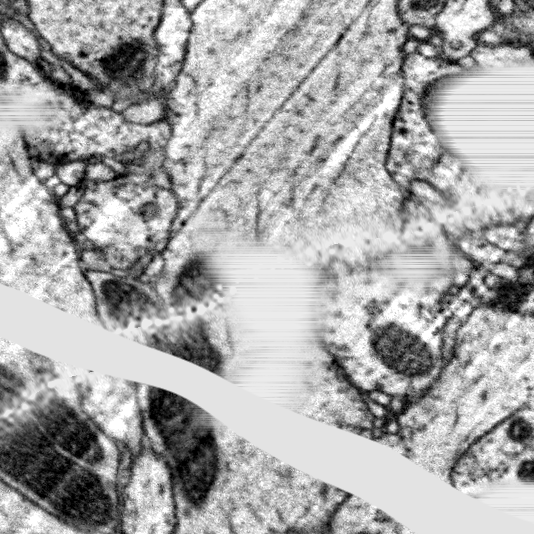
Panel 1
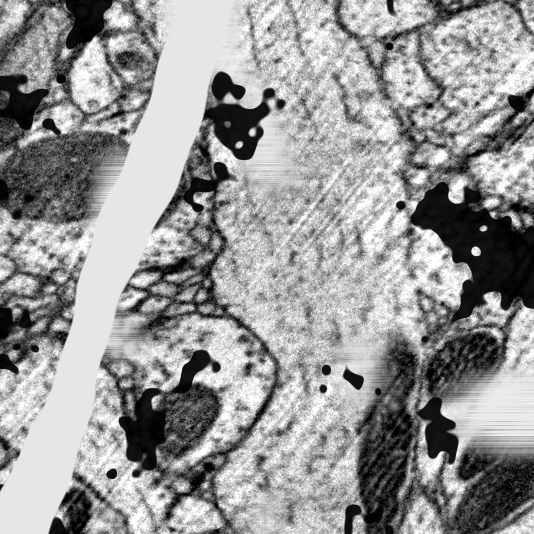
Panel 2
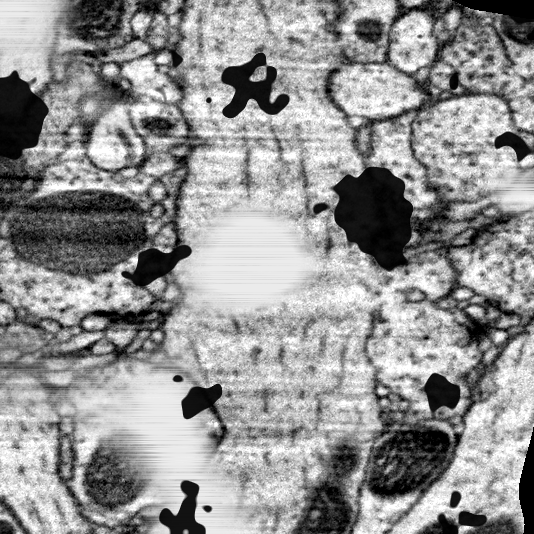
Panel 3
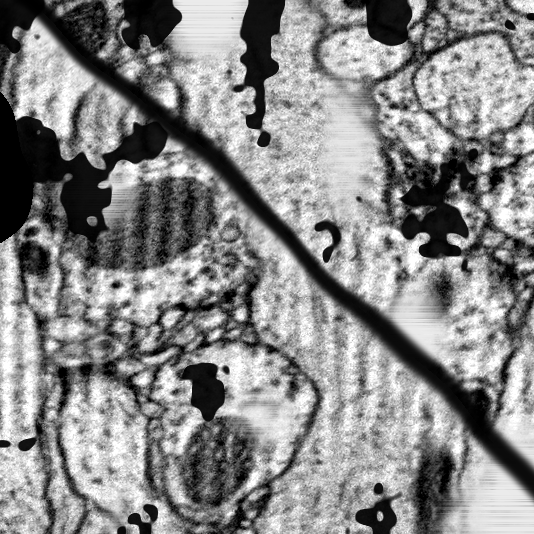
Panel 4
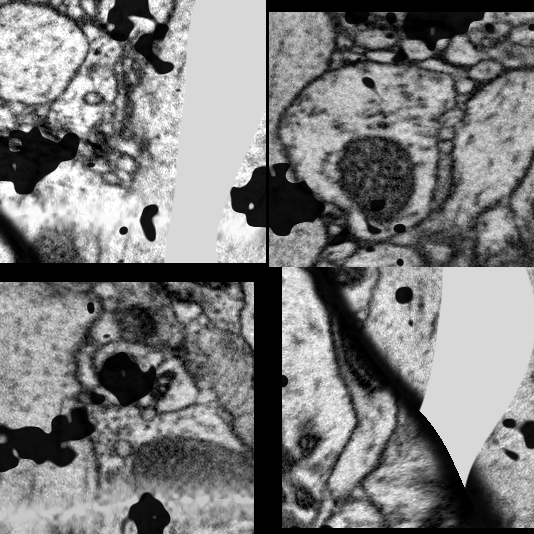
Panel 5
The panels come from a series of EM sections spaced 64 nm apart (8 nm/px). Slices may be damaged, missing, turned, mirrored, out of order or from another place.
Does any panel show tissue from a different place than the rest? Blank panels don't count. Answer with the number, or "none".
none

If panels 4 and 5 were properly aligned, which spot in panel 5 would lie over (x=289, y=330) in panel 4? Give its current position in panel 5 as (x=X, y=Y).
(x=301, y=60)

